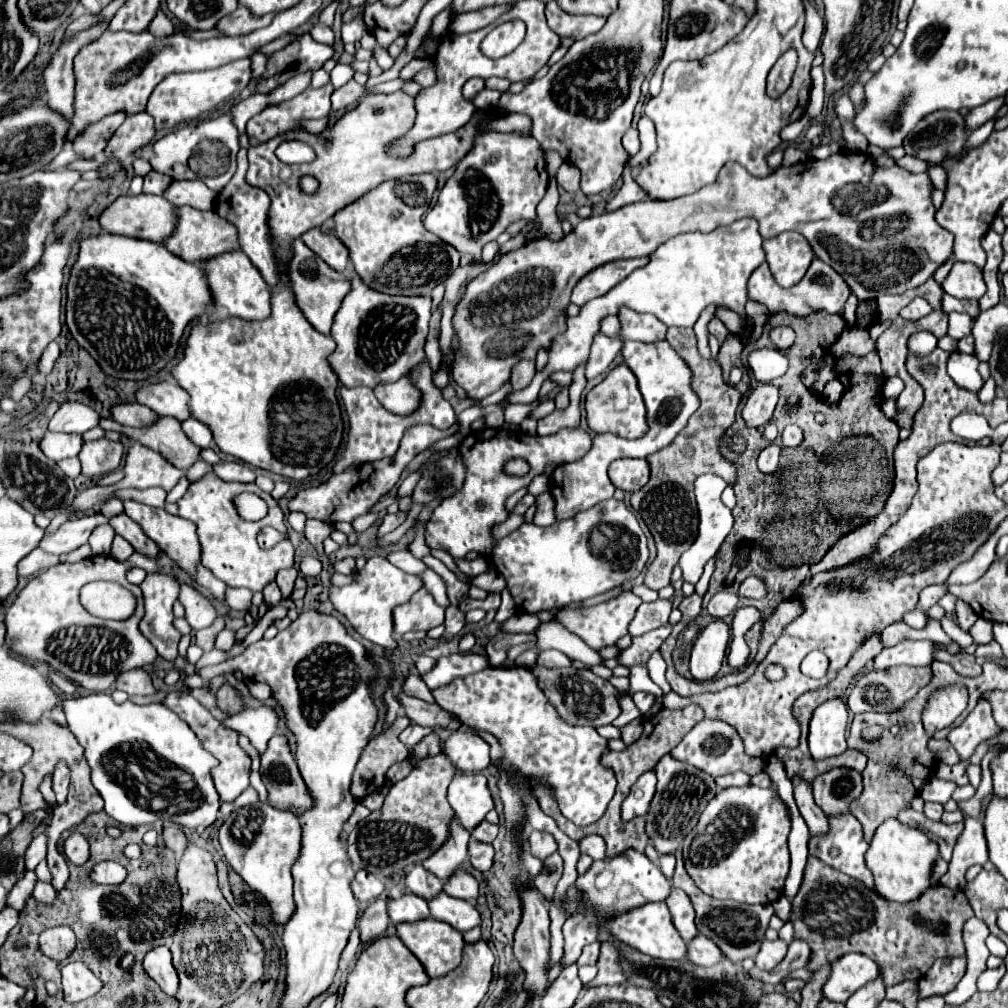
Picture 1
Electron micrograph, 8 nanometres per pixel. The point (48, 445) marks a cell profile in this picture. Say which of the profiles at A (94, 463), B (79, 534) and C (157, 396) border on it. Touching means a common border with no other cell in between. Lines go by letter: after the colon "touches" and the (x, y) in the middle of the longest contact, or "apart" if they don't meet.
A: touches (80, 449)
B: apart
C: apart

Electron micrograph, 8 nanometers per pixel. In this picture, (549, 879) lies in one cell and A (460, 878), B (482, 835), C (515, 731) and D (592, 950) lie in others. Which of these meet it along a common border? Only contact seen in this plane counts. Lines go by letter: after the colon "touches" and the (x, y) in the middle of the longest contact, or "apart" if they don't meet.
A: apart
B: apart
C: touches (540, 871)
D: apart

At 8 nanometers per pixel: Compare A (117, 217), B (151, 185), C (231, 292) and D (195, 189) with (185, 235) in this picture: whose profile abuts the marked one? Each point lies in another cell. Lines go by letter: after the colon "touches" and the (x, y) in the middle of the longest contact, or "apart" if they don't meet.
A: touches (174, 225)
B: apart
C: touches (217, 254)
D: touches (195, 207)

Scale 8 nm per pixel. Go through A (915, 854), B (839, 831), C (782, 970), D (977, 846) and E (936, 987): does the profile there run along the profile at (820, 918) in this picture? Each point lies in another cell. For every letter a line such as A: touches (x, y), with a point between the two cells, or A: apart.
A: touches (901, 901)
B: touches (842, 872)
C: touches (807, 946)
D: touches (950, 887)
E: touches (941, 958)

